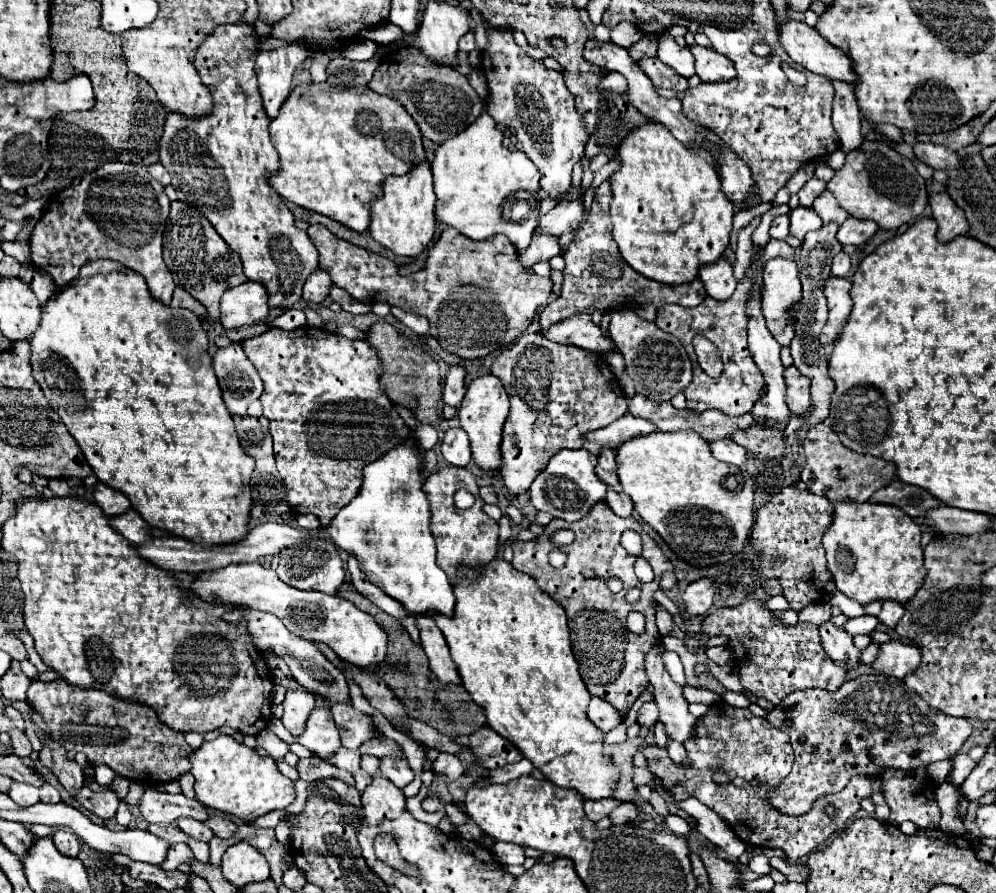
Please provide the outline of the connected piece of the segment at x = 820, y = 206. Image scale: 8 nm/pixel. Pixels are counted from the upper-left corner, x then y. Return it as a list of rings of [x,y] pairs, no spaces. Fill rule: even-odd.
[[[827,189],[821,193],[821,197],[817,197],[817,199],[815,199],[813,209],[815,209],[815,211],[817,211],[817,215],[823,219],[823,223],[835,221],[835,223],[839,223],[839,225],[841,225],[841,223],[849,217],[849,215],[847,215],[847,211],[839,207],[837,199],[833,199],[831,191],[827,191]]]

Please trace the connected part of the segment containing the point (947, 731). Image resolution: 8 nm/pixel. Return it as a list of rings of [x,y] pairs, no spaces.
[[[879,673],[859,675],[853,681],[843,683],[835,693],[823,689],[795,691],[787,695],[773,711],[767,713],[767,721],[791,735],[791,745],[795,751],[795,763],[791,773],[781,781],[779,787],[767,793],[767,799],[775,811],[793,817],[809,813],[817,799],[845,789],[853,775],[879,777],[887,767],[913,769],[925,763],[929,765],[933,761],[953,757],[959,751],[959,747],[967,741],[967,737],[973,733],[973,725],[969,719],[933,711],[901,679],[885,677]]]

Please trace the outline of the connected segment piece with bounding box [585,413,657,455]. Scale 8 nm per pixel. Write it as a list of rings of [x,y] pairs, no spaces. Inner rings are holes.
[[[621,415],[621,419],[617,419],[615,423],[591,431],[585,437],[585,449],[593,455],[601,453],[601,447],[609,447],[613,451],[617,451],[625,441],[635,439],[639,435],[649,435],[649,433],[657,433],[657,427],[653,427],[653,423],[649,423],[649,419],[641,419],[635,415]]]

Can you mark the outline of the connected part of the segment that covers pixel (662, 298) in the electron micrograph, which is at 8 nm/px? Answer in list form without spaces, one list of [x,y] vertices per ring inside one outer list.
[[[609,179],[603,181],[595,189],[595,197],[589,209],[589,217],[579,227],[575,239],[567,245],[567,249],[561,253],[565,259],[565,271],[563,271],[563,293],[555,301],[551,301],[539,315],[541,327],[551,327],[567,317],[573,317],[577,313],[593,313],[593,311],[611,311],[619,305],[627,303],[649,303],[657,309],[669,303],[681,305],[681,307],[697,307],[707,297],[707,291],[699,279],[687,283],[687,285],[661,285],[657,281],[651,281],[637,271],[633,271],[625,259],[621,257],[617,243],[611,235],[611,219],[609,219],[609,201],[611,201],[611,187]]]

